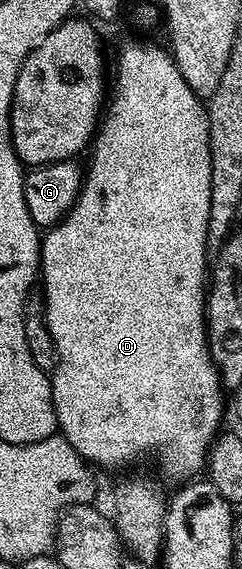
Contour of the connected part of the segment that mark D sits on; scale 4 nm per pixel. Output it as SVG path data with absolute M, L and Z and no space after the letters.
M128 44L120 52L120 69L116 72L116 89L111 89L110 99L106 104L106 115L99 125L91 145L92 161L82 176L80 193L74 202L74 206L66 215L58 221L52 228L43 233L40 246L40 262L42 265L42 295L44 298L44 317L48 319L48 329L54 338L54 346L58 350L58 362L55 372L51 373L52 381L52 401L56 411L56 426L59 435L64 437L64 443L74 446L83 460L87 460L93 466L101 464L104 468L120 468L123 464L128 464L131 460L136 460L139 456L148 456L153 452L160 456L160 468L168 476L173 476L176 482L187 482L197 475L196 472L205 467L208 450L213 440L221 431L220 419L224 416L224 396L220 383L220 372L216 369L216 363L212 360L211 353L208 352L208 329L206 327L206 265L209 263L208 254L208 223L210 222L210 130L208 129L208 109L205 101L197 96L196 92L186 84L186 78L178 70L176 60L172 57L171 51L167 47L159 48L156 44Z

